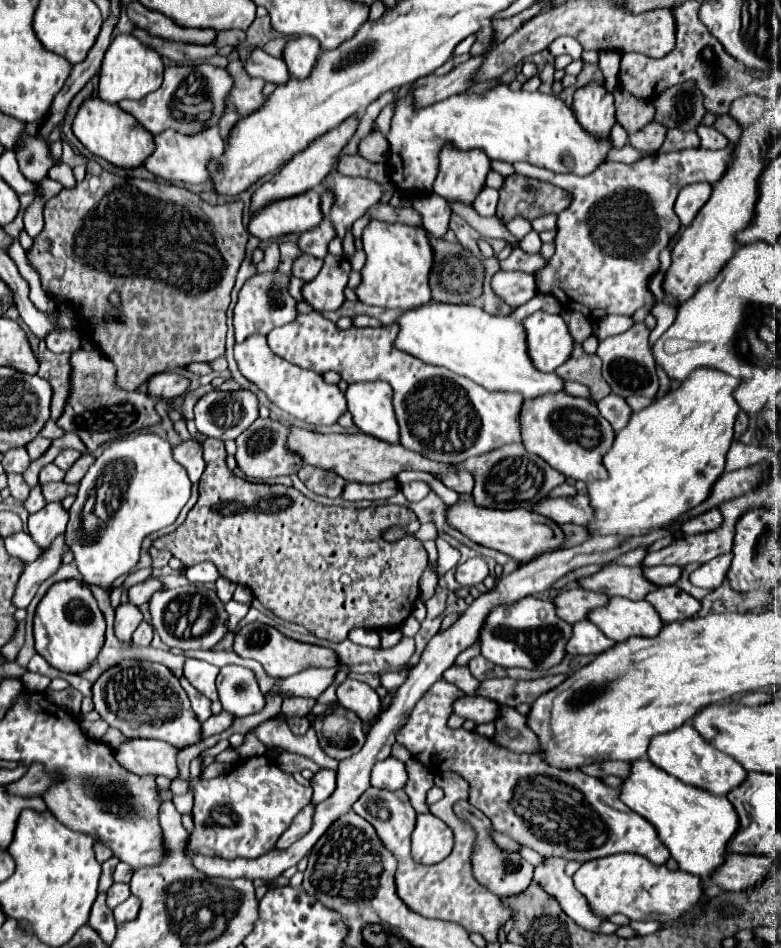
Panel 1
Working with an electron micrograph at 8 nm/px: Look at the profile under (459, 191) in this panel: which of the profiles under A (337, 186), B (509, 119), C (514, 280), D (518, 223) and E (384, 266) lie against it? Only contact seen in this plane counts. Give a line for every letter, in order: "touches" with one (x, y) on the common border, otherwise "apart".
A: apart
B: touches (460, 150)
C: apart
D: apart
E: apart

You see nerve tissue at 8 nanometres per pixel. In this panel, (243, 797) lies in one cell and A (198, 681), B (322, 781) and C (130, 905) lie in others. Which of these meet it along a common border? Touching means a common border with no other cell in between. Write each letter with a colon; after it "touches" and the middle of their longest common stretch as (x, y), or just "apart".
A: apart
B: touches (312, 793)
C: apart

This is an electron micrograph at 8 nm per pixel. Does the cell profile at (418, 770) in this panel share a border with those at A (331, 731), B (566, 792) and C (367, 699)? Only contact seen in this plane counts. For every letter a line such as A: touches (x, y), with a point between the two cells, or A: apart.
A: apart
B: touches (422, 764)
C: apart

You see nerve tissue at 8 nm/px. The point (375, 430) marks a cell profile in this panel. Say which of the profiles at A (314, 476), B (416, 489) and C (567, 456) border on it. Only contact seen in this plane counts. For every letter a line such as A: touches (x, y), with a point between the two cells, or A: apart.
A: apart
B: apart
C: apart

